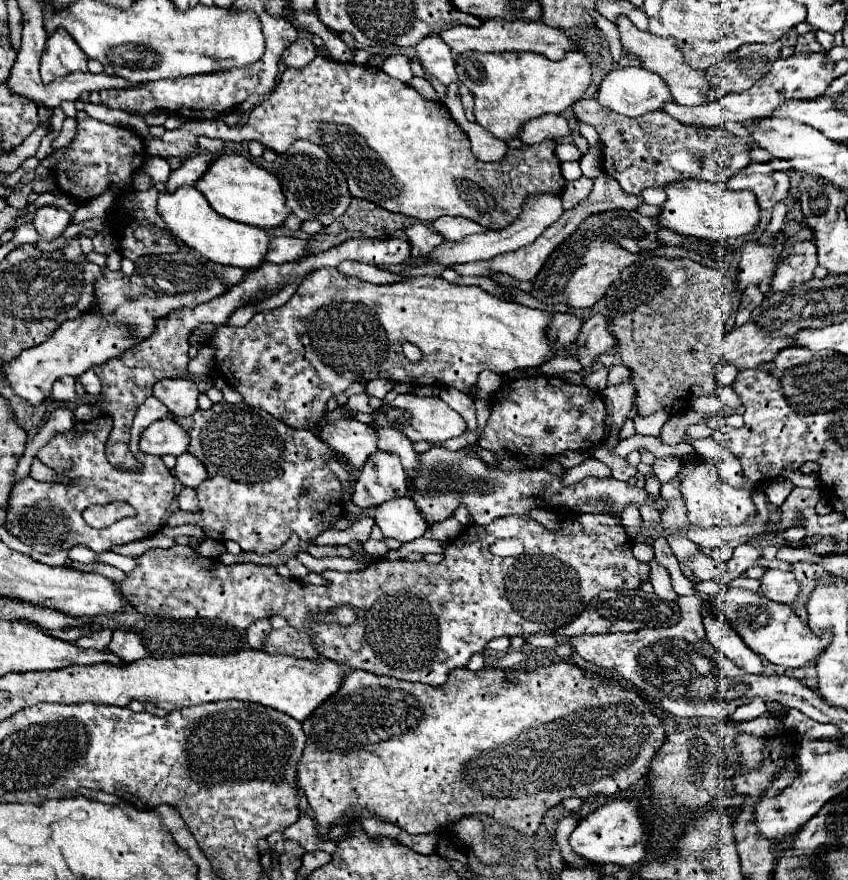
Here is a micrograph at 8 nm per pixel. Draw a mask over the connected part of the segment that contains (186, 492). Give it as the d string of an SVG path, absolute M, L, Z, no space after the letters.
M182 488L180 496L178 496L178 504L180 504L180 510L196 512L196 508L198 508L198 498L196 498L196 492L194 492L192 488Z

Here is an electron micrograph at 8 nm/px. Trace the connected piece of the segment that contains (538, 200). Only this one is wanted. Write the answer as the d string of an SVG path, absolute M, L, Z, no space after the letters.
M538 192L536 196L530 194L522 206L522 212L516 216L516 220L512 220L512 224L508 224L508 228L502 228L496 232L488 230L482 234L472 234L472 236L462 238L460 242L442 242L440 246L436 246L436 250L432 250L422 260L410 258L406 264L408 266L424 266L424 264L436 262L442 266L454 266L454 264L466 264L466 262L478 262L478 260L492 260L494 256L514 252L518 248L532 244L532 240L536 240L548 226L552 226L560 218L562 212L564 210L562 210L560 194L552 194L552 192Z

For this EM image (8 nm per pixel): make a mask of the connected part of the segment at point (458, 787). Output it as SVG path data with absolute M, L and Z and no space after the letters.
M552 662L548 666L540 666L534 670L514 670L514 668L502 670L502 668L486 666L478 672L472 672L468 668L458 668L450 672L448 682L440 688L432 688L418 682L416 684L404 682L390 676L376 676L364 670L350 670L344 678L342 688L330 700L326 700L302 726L304 732L308 734L308 744L298 764L298 784L304 790L310 808L314 810L320 838L326 838L330 826L346 812L346 808L354 808L354 806L372 810L380 818L386 818L392 824L404 828L408 834L430 834L430 832L438 832L444 824L448 824L448 820L458 822L462 816L488 814L500 826L514 828L522 836L534 836L544 812L554 804L560 804L570 796L586 800L592 796L614 796L630 788L636 780L640 780L648 772L654 754L658 752L658 748L664 744L666 738L662 720L652 712L650 702L638 690L620 684L612 676L588 672L568 662Z

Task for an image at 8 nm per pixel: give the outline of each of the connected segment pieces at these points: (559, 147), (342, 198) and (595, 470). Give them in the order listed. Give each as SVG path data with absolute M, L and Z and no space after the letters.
M556 144L556 156L566 162L566 160L580 160L580 152L574 144Z
M296 140L288 152L278 154L278 158L274 160L274 174L278 176L278 180L282 184L286 204L304 222L318 220L324 226L328 226L346 212L346 208L352 200L342 170L320 146L316 146L308 140Z
M586 458L580 466L572 468L570 472L566 472L564 484L572 486L572 484L584 480L584 478L590 478L590 476L594 476L594 478L606 478L606 476L610 476L610 470L608 470L606 464L602 464L600 460L596 460L596 458Z

